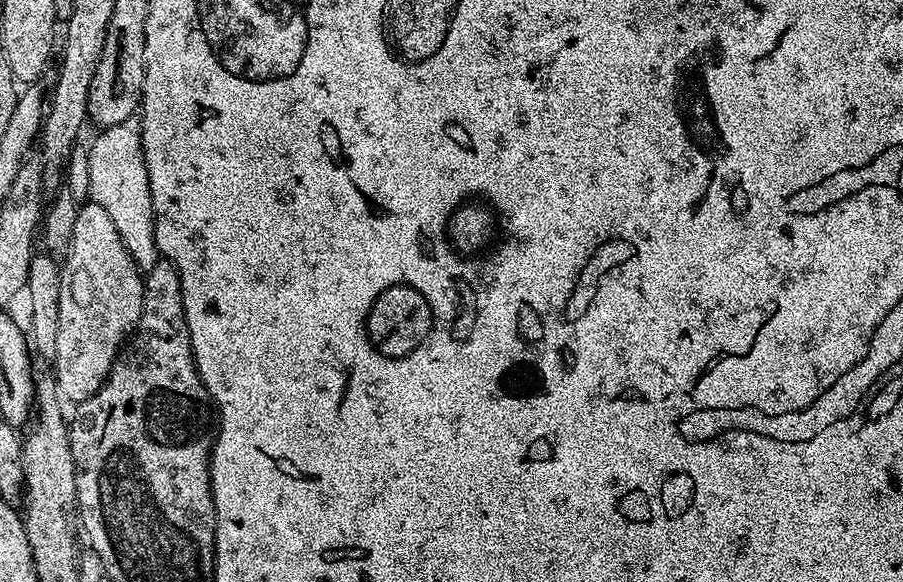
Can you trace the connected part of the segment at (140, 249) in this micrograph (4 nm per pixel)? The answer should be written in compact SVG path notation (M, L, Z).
M133 118L126 122L118 122L118 126L103 129L88 148L90 158L90 190L91 203L102 206L106 214L114 221L114 227L134 262L147 270L161 260L160 251L154 238L154 214L150 198L150 178L146 170L146 158L142 150L140 137L140 121Z

